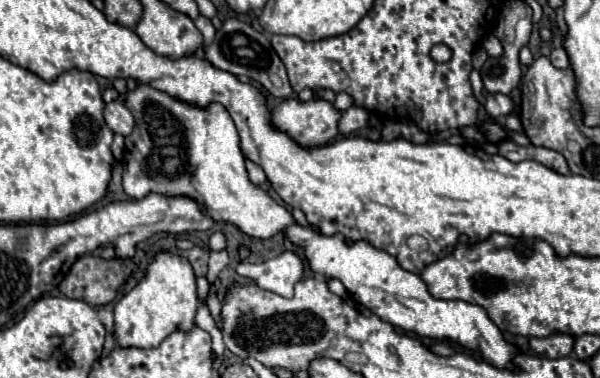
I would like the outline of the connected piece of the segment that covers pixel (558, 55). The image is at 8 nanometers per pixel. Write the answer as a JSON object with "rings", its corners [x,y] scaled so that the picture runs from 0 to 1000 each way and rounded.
{"rings":[[[940,127],[920,132],[920,138],[917,138],[917,164],[920,164],[927,180],[933,180],[933,185],[943,185],[943,180],[950,175],[950,164],[947,164],[947,148],[943,148]]]}

